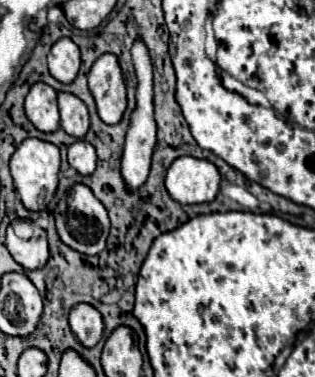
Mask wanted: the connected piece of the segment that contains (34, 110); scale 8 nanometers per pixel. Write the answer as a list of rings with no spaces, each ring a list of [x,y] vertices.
[[[35,82],[25,96],[25,114],[35,124],[37,130],[43,132],[57,130],[59,128],[57,92],[45,82]]]

